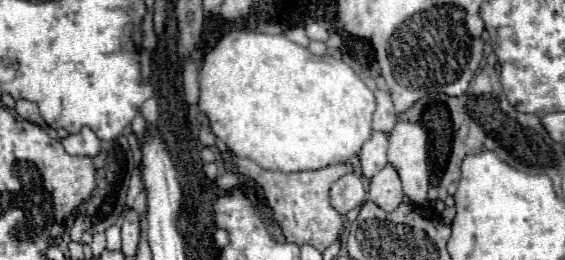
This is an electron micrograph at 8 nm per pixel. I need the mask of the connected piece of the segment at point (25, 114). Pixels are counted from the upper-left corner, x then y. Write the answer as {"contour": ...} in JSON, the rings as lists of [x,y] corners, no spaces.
{"contour":[[[18,100],[18,102],[16,102],[16,114],[22,116],[24,120],[28,120],[28,122],[34,122],[34,124],[38,124],[38,126],[44,126],[44,120],[42,120],[42,116],[40,116],[40,110],[38,110],[38,106],[36,106],[34,102]]]}

